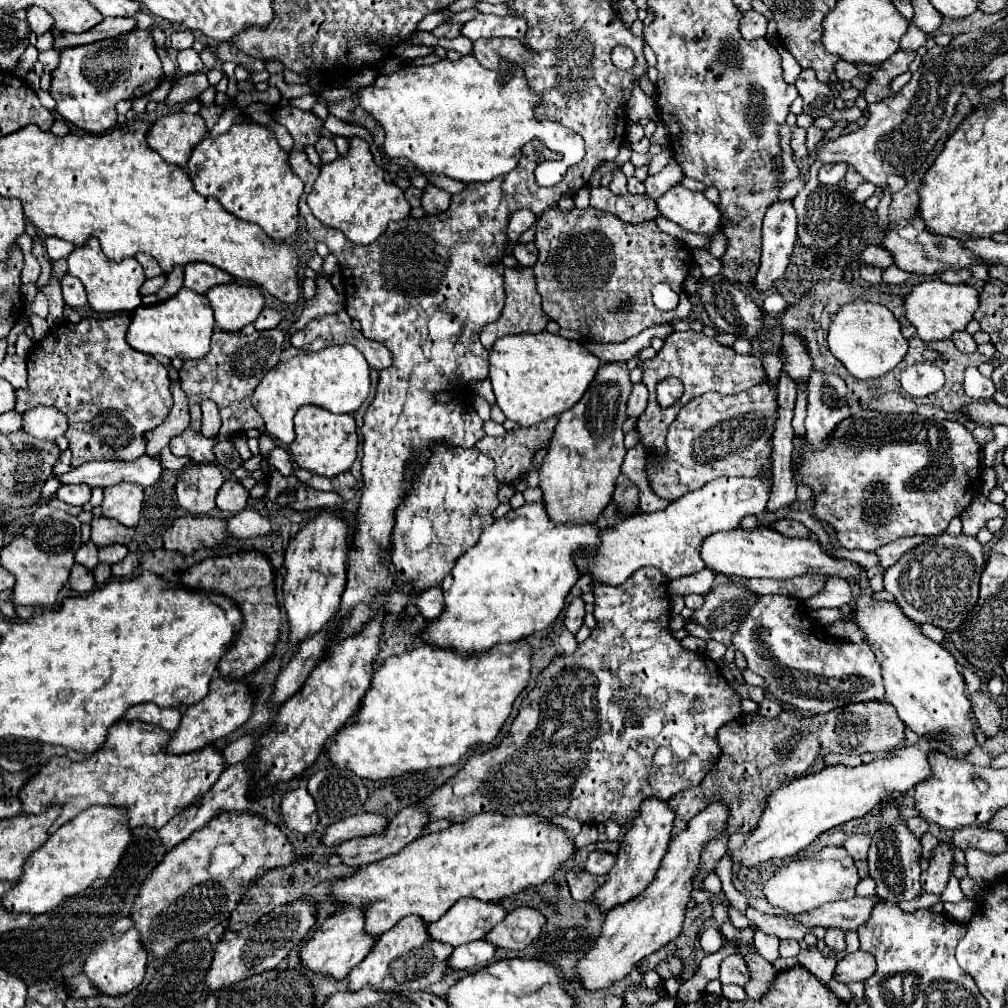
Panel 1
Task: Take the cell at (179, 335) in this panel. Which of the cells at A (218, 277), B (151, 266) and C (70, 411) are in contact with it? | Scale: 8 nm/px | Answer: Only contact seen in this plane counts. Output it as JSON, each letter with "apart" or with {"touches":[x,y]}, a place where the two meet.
{"A":{"touches":[194,290]},"B":"apart","C":{"touches":[129,344]}}

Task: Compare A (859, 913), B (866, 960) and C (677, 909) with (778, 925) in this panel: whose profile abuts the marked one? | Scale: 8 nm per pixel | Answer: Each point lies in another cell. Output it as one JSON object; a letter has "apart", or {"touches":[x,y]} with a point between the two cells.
{"A":{"touches":[803,924]},"B":"apart","C":"apart"}

